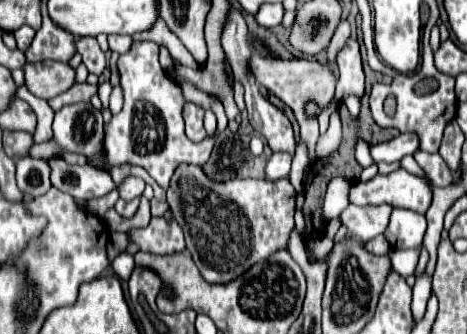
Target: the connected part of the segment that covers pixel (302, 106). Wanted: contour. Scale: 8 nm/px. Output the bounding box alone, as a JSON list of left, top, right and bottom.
[250,53,336,161]

